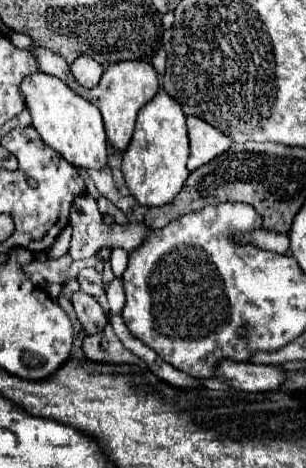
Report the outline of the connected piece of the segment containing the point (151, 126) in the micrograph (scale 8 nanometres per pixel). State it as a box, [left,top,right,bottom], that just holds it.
[121,89,189,207]

